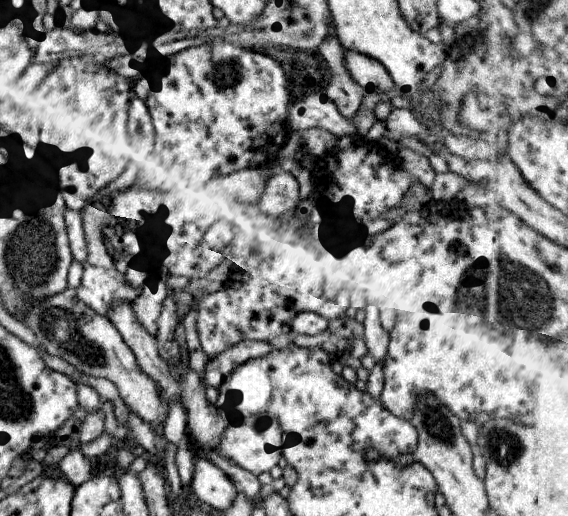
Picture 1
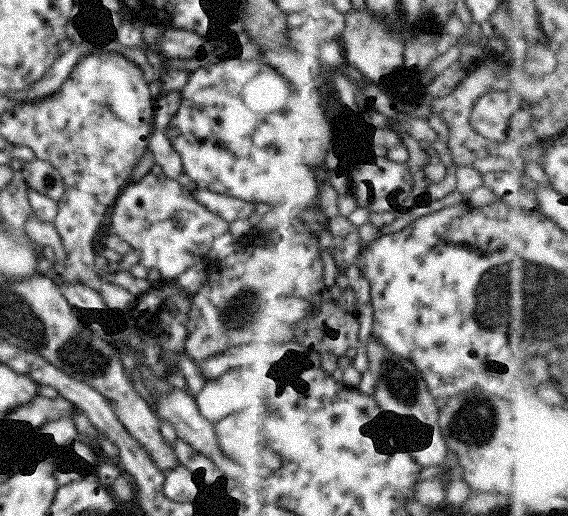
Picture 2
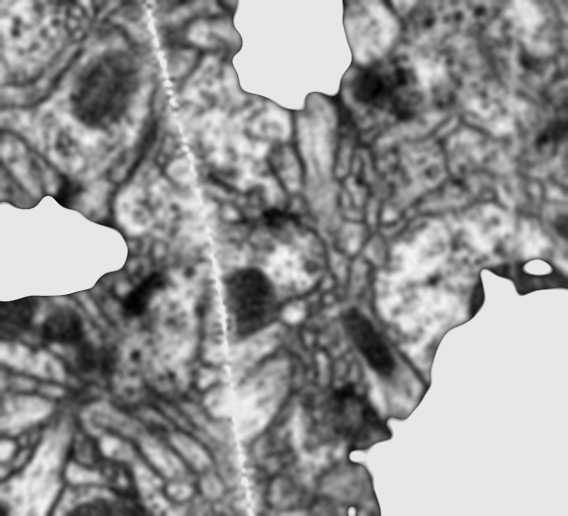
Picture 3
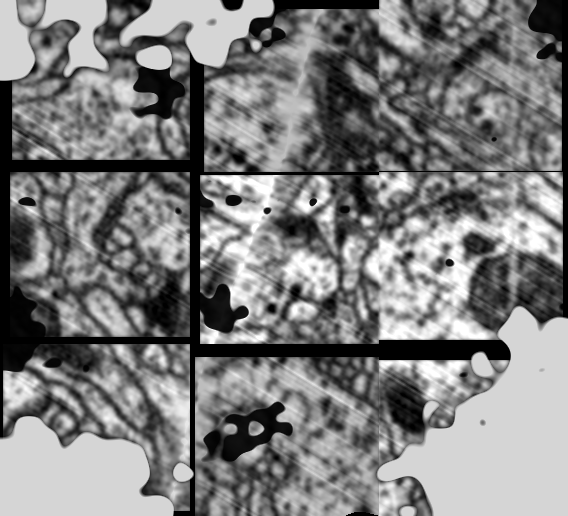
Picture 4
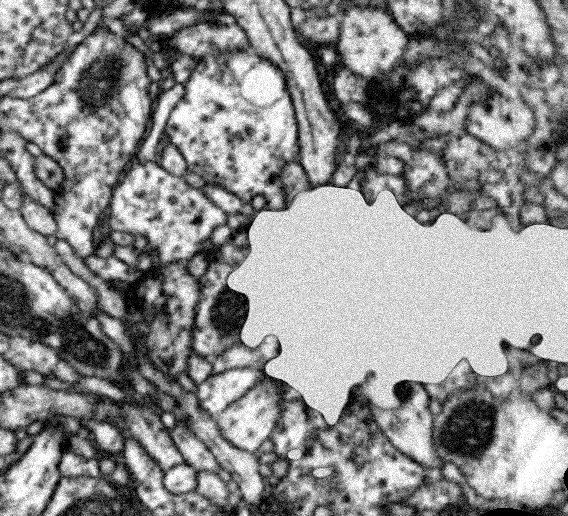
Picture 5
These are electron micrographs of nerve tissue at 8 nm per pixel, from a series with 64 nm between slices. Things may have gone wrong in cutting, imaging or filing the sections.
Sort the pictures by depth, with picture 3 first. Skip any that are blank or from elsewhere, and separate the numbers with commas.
3, 5, 2, 4, 1

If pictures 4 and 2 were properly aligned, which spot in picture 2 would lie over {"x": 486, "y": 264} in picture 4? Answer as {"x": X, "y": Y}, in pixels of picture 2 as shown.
{"x": 489, "y": 270}

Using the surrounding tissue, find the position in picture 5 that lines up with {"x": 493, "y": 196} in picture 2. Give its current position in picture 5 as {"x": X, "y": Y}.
{"x": 493, "y": 204}

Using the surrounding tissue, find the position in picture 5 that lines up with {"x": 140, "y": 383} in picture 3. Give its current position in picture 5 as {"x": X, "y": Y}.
{"x": 138, "y": 375}

